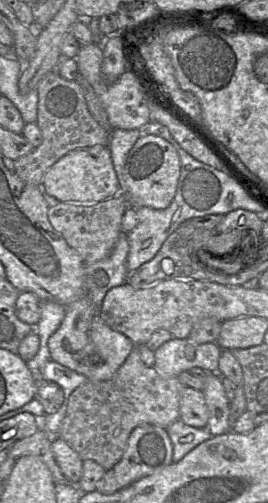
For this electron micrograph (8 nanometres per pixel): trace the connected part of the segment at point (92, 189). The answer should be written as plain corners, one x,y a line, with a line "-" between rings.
95,145
75,149
53,164
42,180
42,191
60,202
91,205
120,194
108,145

